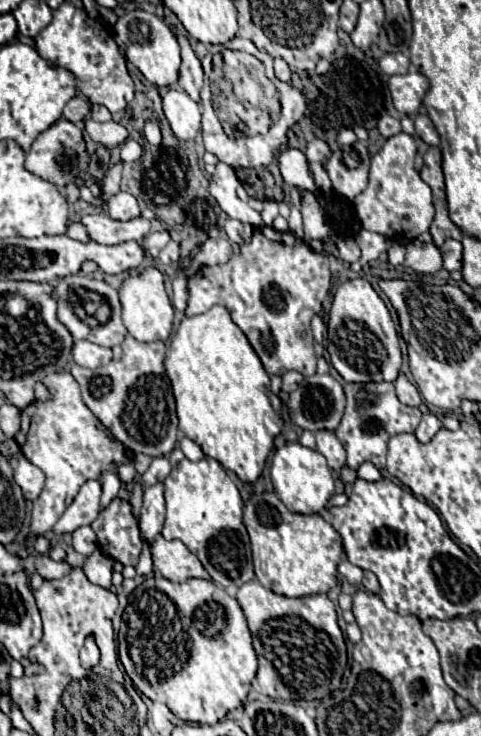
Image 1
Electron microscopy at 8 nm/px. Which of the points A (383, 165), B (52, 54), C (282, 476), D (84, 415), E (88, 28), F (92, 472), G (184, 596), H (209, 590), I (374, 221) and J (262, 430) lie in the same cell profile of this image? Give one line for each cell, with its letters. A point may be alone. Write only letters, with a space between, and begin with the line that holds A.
A I
B E
C
D F
G H
J

